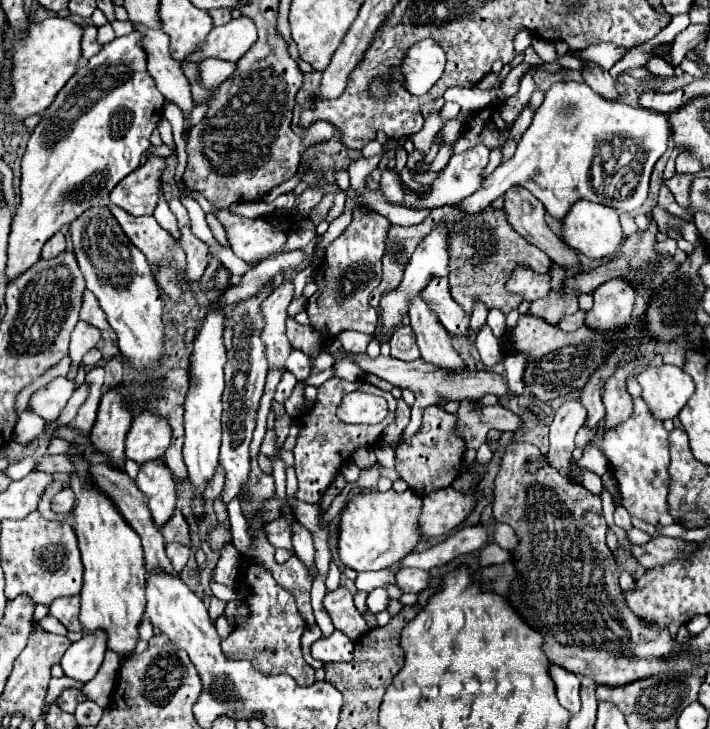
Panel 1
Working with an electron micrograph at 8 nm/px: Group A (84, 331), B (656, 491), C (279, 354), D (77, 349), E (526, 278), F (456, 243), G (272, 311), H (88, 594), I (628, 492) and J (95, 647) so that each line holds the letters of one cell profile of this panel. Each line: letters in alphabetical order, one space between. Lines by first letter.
A D
B I
C G
E
F
H
J

